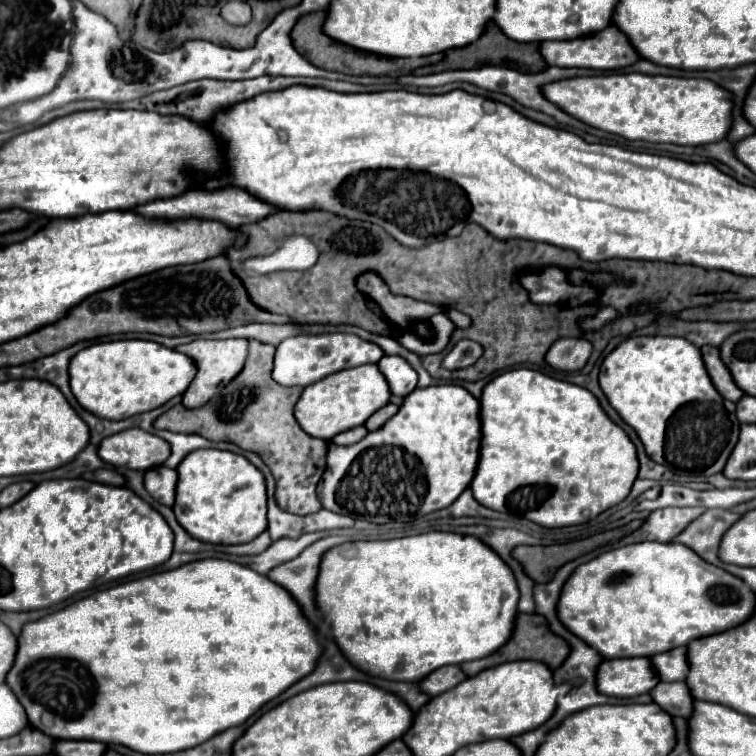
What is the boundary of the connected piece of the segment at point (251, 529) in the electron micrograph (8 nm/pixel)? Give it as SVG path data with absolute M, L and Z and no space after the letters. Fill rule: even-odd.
M195 450L177 466L173 512L177 522L211 544L245 544L267 530L267 492L263 474L241 454L227 450Z

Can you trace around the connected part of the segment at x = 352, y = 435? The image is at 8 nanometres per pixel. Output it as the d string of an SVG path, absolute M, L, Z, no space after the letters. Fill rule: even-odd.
M357 426L357 428L353 428L353 430L347 430L347 432L343 432L343 434L337 434L331 442L337 444L337 446L351 446L351 444L357 444L361 438L365 438L367 432L369 432L369 430L367 430L365 426Z

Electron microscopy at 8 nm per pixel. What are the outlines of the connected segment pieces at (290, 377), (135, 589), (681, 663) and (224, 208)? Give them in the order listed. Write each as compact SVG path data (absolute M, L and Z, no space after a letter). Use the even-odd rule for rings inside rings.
M301 334L285 338L275 352L273 380L283 386L309 386L321 378L341 372L345 368L355 368L361 364L377 364L383 356L383 350L367 340L361 340L355 334Z
M207 558L207 560L183 564L175 570L127 581L109 590L99 590L93 596L73 602L71 606L55 614L49 614L37 622L27 622L21 628L21 634L17 638L17 658L5 678L5 684L13 690L13 694L25 708L29 716L29 724L33 728L39 728L43 734L49 734L51 738L95 740L103 744L113 742L113 744L123 744L137 752L163 750L163 752L143 752L143 754L169 754L169 752L179 752L179 750L199 746L209 738L213 738L215 734L243 724L265 702L273 700L291 684L307 676L315 668L319 656L321 656L321 642L313 626L305 620L301 608L297 608L297 602L293 602L293 596L289 596L287 590L283 590L275 582L269 582L267 576L261 576L247 566L227 562L227 560Z
M685 646L673 648L673 650L669 650L669 654L655 654L649 660L653 662L653 666L657 666L659 680L673 682L673 680L687 678L689 664L687 664L687 648Z
M223 186L223 188L217 188L217 190L203 190L203 188L189 190L187 194L181 194L177 198L161 198L157 202L147 202L147 204L137 206L133 210L143 214L143 216L157 216L157 218L187 218L187 216L211 218L211 220L219 220L219 222L223 222L227 226L237 228L237 226L243 226L243 224L257 222L257 220L261 220L261 218L265 218L265 216L269 216L273 212L279 212L281 208L259 200L257 196L249 194L243 188Z

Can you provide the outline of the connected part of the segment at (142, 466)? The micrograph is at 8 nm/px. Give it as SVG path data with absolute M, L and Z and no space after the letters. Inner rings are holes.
M129 428L105 438L99 444L97 454L103 462L115 468L149 470L153 466L161 466L169 458L171 448L155 434L141 428Z

